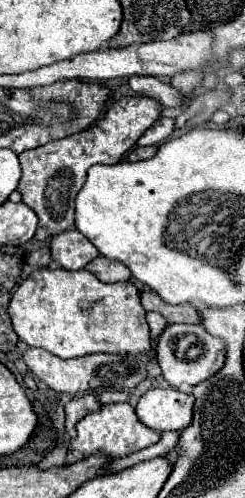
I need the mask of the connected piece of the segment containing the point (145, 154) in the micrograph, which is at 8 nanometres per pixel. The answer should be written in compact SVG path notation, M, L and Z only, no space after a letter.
M151 145L148 147L135 147L133 151L129 151L129 155L127 155L127 159L129 161L141 161L141 159L149 159L149 157L153 157L155 153L157 153L157 145Z

